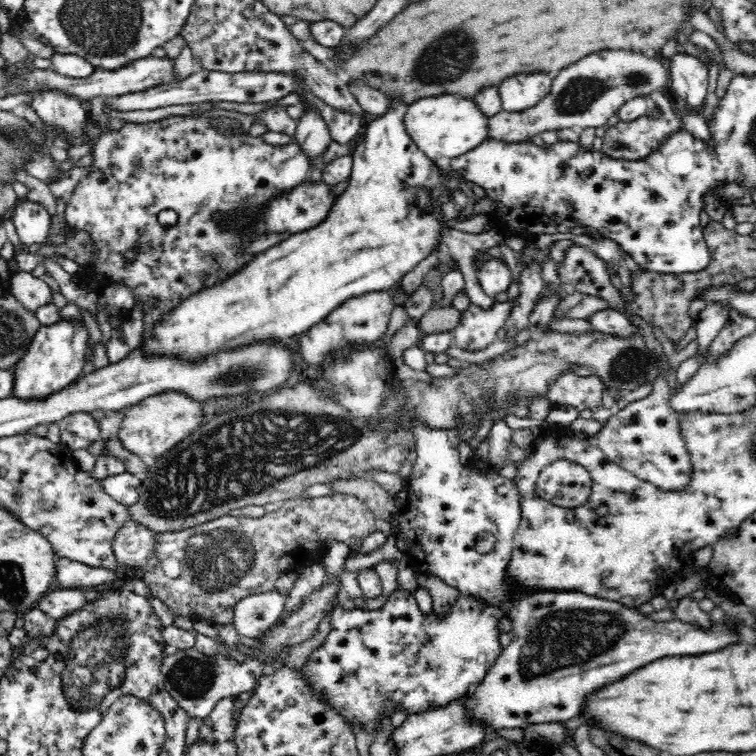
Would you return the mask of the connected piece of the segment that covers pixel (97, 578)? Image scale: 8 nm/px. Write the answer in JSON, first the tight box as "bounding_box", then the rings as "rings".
{"bounding_box":[56,558,116,589],"rings":[[[68,558],[56,560],[56,579],[63,589],[91,589],[93,586],[112,584],[116,580],[113,570],[91,567]]]}

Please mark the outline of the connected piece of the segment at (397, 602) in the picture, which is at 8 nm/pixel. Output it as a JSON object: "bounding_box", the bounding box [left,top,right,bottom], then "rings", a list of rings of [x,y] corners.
{"bounding_box":[298,588,507,734],"rings":[[[398,588],[378,610],[336,607],[330,615],[331,630],[325,641],[313,650],[298,671],[314,691],[326,695],[328,703],[344,716],[347,724],[360,723],[371,734],[384,716],[390,718],[398,709],[408,716],[430,708],[444,708],[452,699],[466,695],[482,682],[503,649],[498,641],[501,632],[496,628],[502,616],[507,617],[503,608],[467,594],[457,598],[444,618],[438,618],[433,611],[424,615],[418,609],[414,591]]]}

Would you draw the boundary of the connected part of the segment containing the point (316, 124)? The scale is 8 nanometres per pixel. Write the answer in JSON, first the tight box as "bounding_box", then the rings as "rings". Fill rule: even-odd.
{"bounding_box":[292,109,331,162],"rings":[[[318,109],[303,111],[297,121],[295,136],[292,139],[306,153],[308,162],[320,154],[324,154],[330,144],[331,136],[326,121],[322,119]]]}

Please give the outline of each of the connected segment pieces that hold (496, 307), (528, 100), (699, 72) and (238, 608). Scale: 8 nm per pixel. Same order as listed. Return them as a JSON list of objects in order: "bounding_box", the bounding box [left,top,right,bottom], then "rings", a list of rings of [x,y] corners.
[{"bounding_box":[453,301,512,352],"rings":[[[512,301],[494,303],[488,310],[471,304],[461,312],[460,322],[453,328],[455,346],[470,352],[486,348],[497,340],[496,334],[504,326],[512,308]]]},{"bounding_box":[498,72,553,112],"rings":[[[542,72],[534,74],[516,74],[500,82],[498,92],[502,109],[508,112],[528,110],[549,93],[553,75]]]},{"bounding_box":[670,53,708,112],"rings":[[[679,53],[670,58],[671,94],[690,110],[701,112],[708,88],[708,67],[700,57]]]},{"bounding_box":[233,589,286,638],"rings":[[[275,589],[239,600],[234,607],[233,625],[240,636],[262,638],[280,618],[286,598]]]}]

